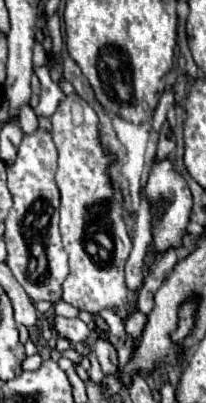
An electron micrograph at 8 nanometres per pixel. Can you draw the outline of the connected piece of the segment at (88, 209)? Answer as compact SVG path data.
M76 93L66 95L50 117L52 137L58 147L56 183L62 195L60 235L68 251L70 277L64 281L64 301L80 311L98 315L102 309L114 311L122 321L128 319L124 263L132 241L122 219L120 197L116 197L108 175L104 173L108 155L100 145L98 117L94 109Z

